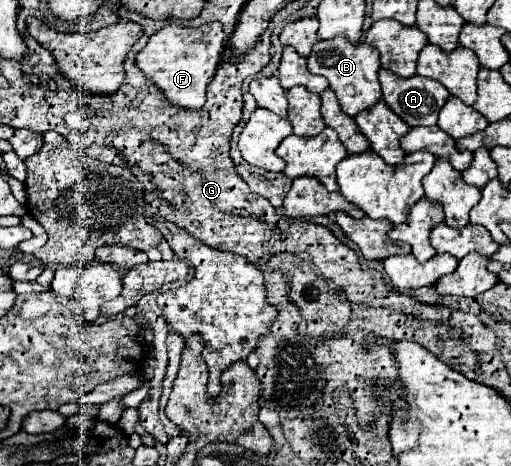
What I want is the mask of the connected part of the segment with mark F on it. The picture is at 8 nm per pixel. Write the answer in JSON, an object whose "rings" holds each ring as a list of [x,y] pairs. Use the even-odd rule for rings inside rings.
{"rings":[[[209,22],[209,40],[199,28],[167,24],[153,34],[147,46],[137,54],[137,68],[163,92],[165,100],[183,110],[201,110],[205,104],[207,86],[211,84],[215,70],[225,48],[225,34],[219,22]]]}

